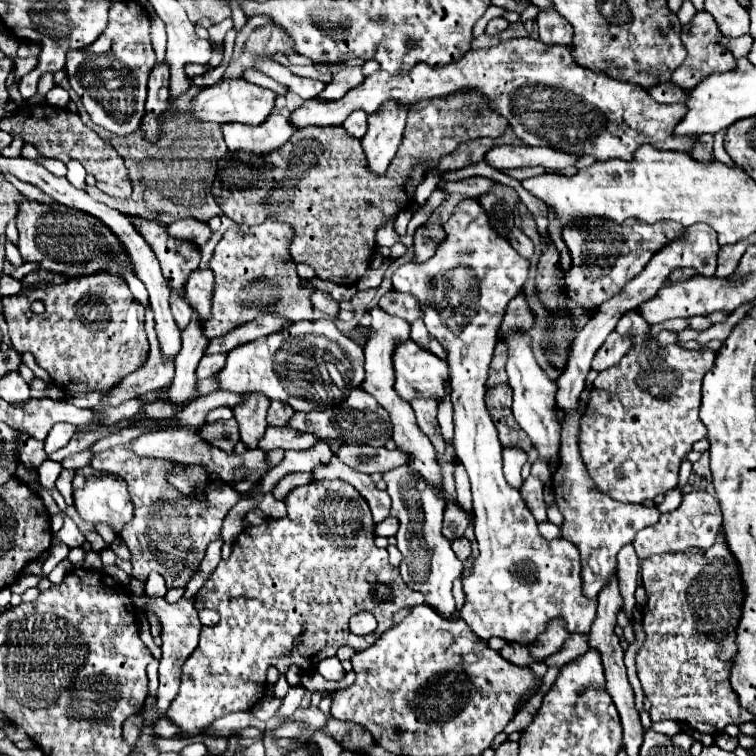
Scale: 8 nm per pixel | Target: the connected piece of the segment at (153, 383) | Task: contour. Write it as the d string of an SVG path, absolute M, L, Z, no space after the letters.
M149 307L145 311L145 331L149 342L148 363L132 373L126 375L126 379L120 381L120 387L114 389L108 399L104 403L100 403L96 409L104 407L104 405L120 405L122 401L128 401L132 397L150 393L160 389L162 385L170 385L172 377L174 377L174 363L172 361L162 361L162 355L158 351L158 339L156 339L156 331L154 331L154 315Z

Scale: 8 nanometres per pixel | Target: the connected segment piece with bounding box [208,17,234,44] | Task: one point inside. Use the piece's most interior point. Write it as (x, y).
(217, 33)

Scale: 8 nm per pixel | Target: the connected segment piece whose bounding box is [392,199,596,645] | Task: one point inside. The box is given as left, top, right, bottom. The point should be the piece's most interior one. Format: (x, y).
(463, 290)

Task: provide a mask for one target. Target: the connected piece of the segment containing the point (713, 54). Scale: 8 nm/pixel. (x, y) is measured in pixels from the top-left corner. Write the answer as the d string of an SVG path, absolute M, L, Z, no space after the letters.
M698 11L692 21L682 27L682 41L686 45L686 51L688 51L688 57L686 61L674 71L674 75L670 77L670 81L682 89L692 89L694 85L700 83L702 77L706 75L712 75L712 73L724 73L724 71L730 71L734 69L734 55L728 47L724 47L720 43L722 39L722 31L718 31L718 25L714 23L714 17L708 13L708 11Z

